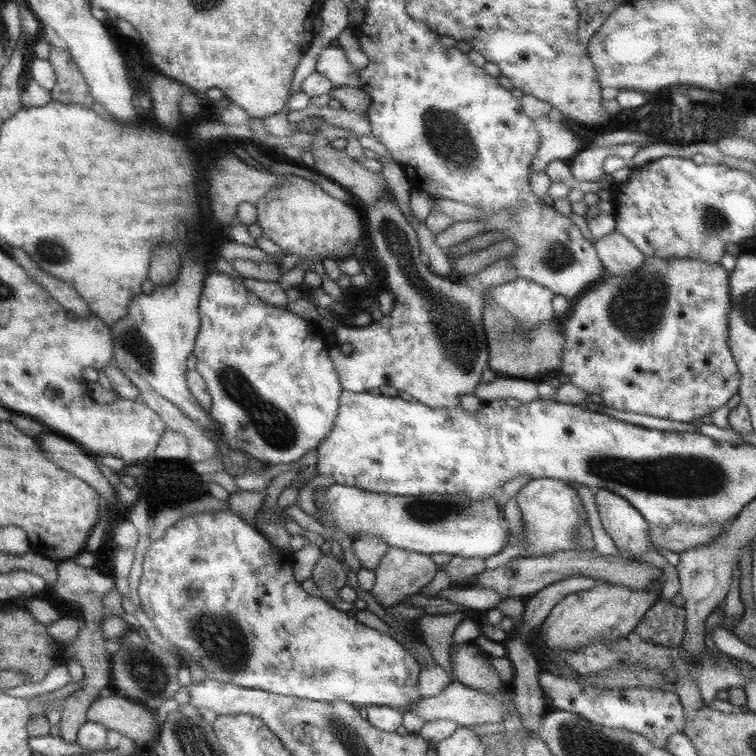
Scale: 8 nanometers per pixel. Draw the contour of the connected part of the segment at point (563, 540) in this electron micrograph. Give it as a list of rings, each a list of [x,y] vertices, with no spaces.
[[[553,478],[532,479],[519,490],[516,502],[523,513],[523,540],[526,540],[527,545],[525,549],[517,547],[517,542],[510,533],[510,538],[503,549],[485,559],[486,568],[496,569],[515,558],[542,556],[560,550],[570,550],[577,546],[575,528],[577,524],[581,524],[583,518],[587,518],[587,510],[576,487]]]

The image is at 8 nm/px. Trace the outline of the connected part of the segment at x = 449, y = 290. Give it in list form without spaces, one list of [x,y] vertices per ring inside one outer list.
[[[392,194],[383,196],[376,204],[367,206],[365,218],[368,220],[368,235],[373,244],[372,252],[381,260],[385,268],[386,280],[395,301],[390,313],[379,322],[356,327],[339,324],[334,333],[336,343],[349,342],[353,346],[351,354],[346,354],[340,347],[330,346],[329,357],[336,368],[343,390],[350,392],[368,391],[380,385],[392,385],[398,390],[408,392],[414,399],[432,408],[455,408],[460,405],[462,395],[473,394],[476,385],[483,382],[484,368],[489,365],[489,350],[483,327],[483,292],[517,279],[517,270],[505,259],[484,267],[480,273],[466,284],[436,275],[429,269],[418,246],[417,234],[400,211]]]

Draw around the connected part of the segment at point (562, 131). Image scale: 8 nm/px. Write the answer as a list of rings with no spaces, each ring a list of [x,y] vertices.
[[[559,115],[540,117],[534,124],[541,136],[541,145],[529,170],[530,176],[537,172],[545,172],[548,164],[554,160],[572,160],[576,154],[586,149],[582,146],[582,138],[578,138],[570,128],[564,126]]]

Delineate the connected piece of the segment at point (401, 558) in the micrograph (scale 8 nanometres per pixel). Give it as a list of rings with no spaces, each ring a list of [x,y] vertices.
[[[389,548],[385,557],[381,559],[378,569],[374,570],[375,584],[370,594],[384,609],[392,608],[392,606],[402,603],[402,600],[406,600],[408,596],[421,593],[421,589],[434,579],[438,570],[439,566],[434,563],[429,554]]]

